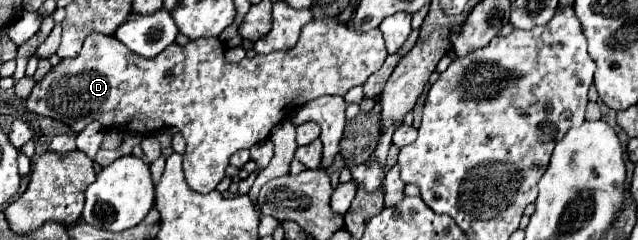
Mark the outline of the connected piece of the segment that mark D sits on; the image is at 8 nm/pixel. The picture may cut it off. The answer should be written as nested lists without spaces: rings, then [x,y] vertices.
[[[337,18],[309,22],[301,30],[297,46],[289,50],[271,52],[265,56],[257,54],[253,58],[243,58],[237,64],[225,62],[223,54],[225,48],[219,38],[199,38],[191,40],[185,46],[173,42],[159,56],[147,60],[131,52],[117,38],[91,32],[85,38],[79,56],[61,60],[43,76],[43,80],[35,84],[35,88],[27,96],[27,110],[61,120],[69,124],[73,132],[81,132],[91,120],[99,120],[103,126],[135,124],[135,132],[139,134],[147,134],[149,130],[155,132],[163,126],[175,126],[187,142],[183,170],[189,178],[189,186],[205,194],[215,190],[215,186],[223,180],[231,154],[263,142],[277,122],[283,122],[291,116],[293,106],[297,108],[325,94],[345,96],[349,88],[363,84],[373,72],[377,72],[387,58],[385,42],[379,28],[357,32],[345,24],[339,24]]]

